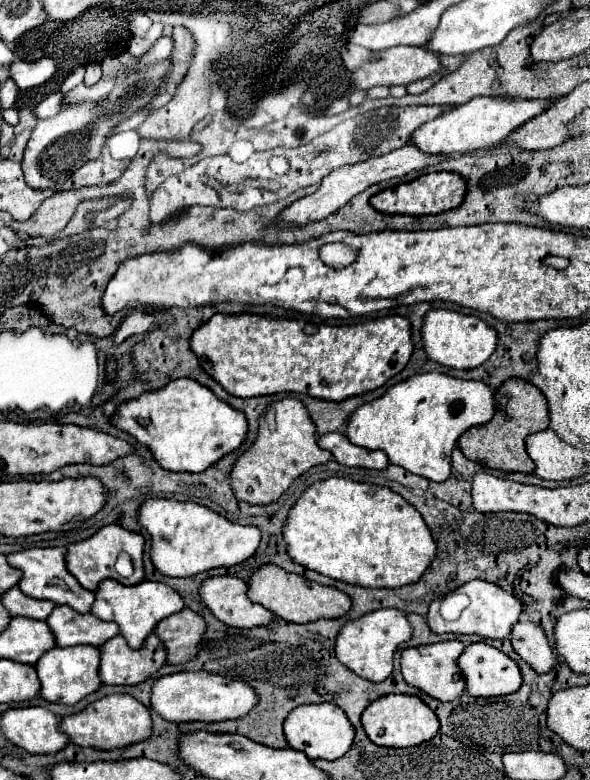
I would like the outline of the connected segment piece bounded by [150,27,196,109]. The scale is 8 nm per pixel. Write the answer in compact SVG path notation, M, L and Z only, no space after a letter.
M174 27L172 37L174 37L174 51L170 55L170 59L174 61L172 73L168 75L164 91L160 91L160 95L150 103L152 109L160 109L160 107L164 107L166 103L172 101L176 89L184 81L184 77L188 73L188 67L190 67L190 63L194 59L194 47L196 47L194 35L186 27Z

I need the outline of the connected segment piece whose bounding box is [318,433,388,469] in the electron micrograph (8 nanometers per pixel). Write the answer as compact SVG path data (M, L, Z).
M326 433L318 437L318 447L332 453L332 459L346 467L366 467L366 469L384 469L388 459L380 451L368 451L364 447L352 445L342 433Z

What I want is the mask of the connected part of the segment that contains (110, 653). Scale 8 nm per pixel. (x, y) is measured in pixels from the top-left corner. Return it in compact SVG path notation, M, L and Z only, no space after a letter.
M116 635L98 647L100 651L100 681L106 685L136 685L166 663L164 647L156 635L148 635L140 649L130 649Z

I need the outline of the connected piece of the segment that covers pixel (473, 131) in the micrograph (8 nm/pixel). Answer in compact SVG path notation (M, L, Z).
M474 97L472 101L452 107L440 117L424 123L412 135L412 143L418 145L424 153L446 153L446 155L488 149L500 143L504 137L508 137L508 133L512 133L516 127L524 125L524 121L544 113L544 109L548 109L552 101L554 99L526 101L522 97Z

